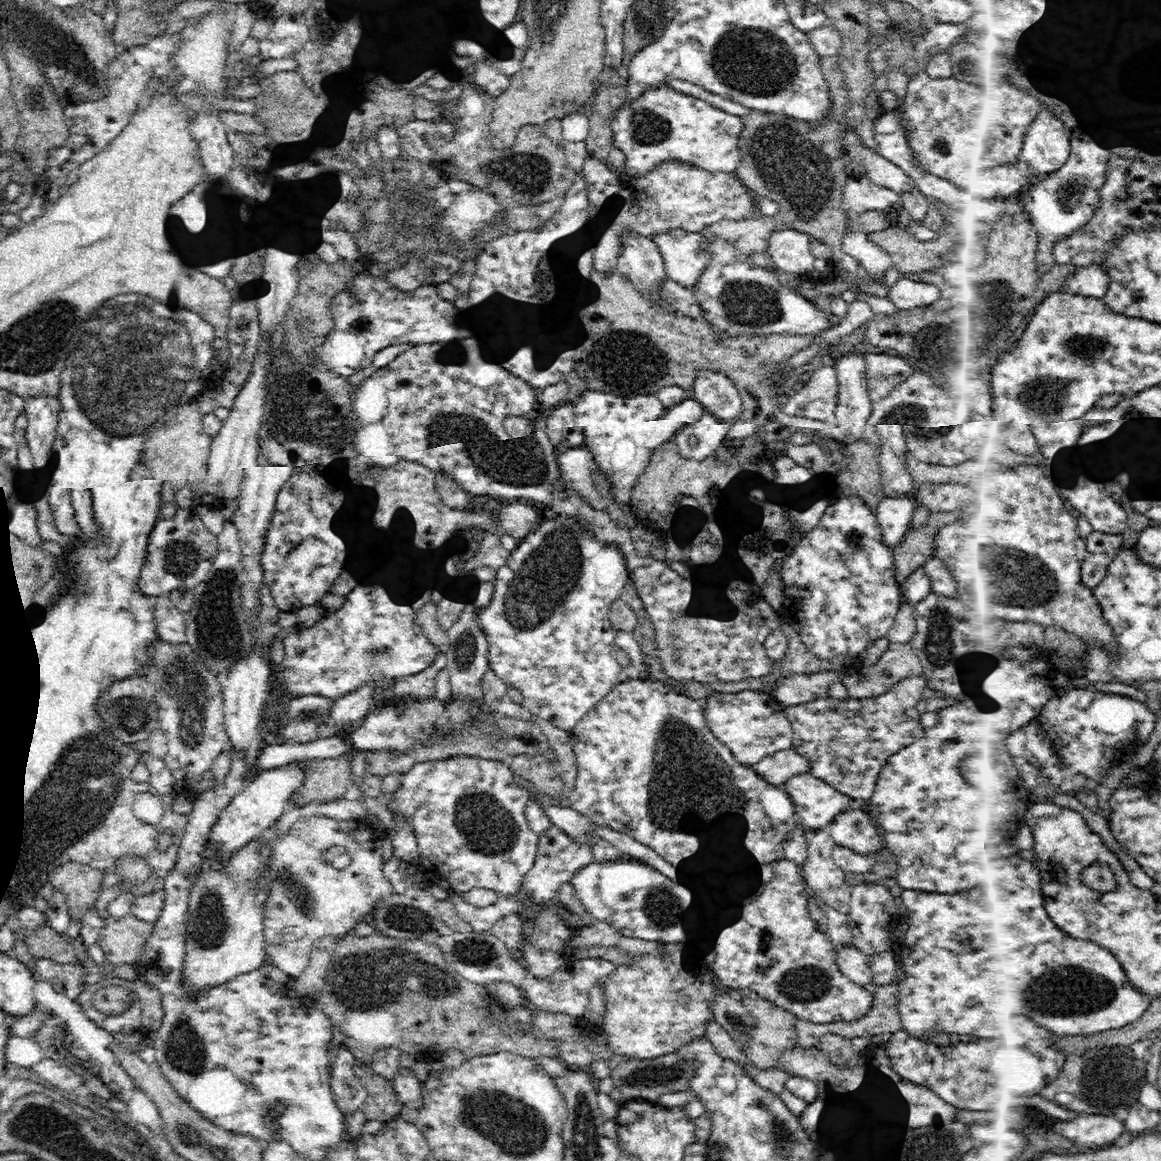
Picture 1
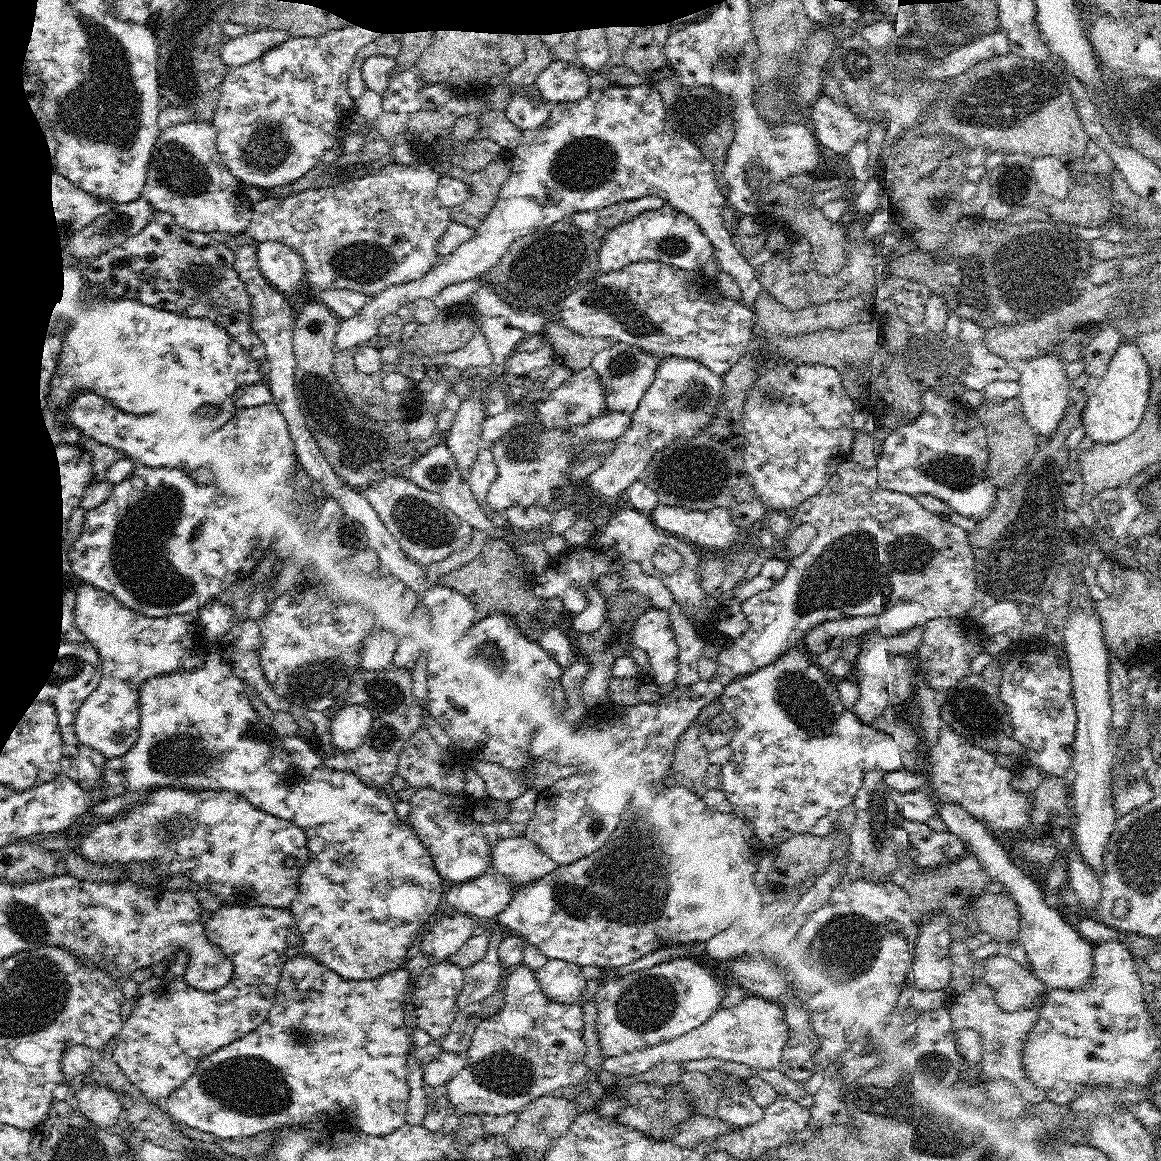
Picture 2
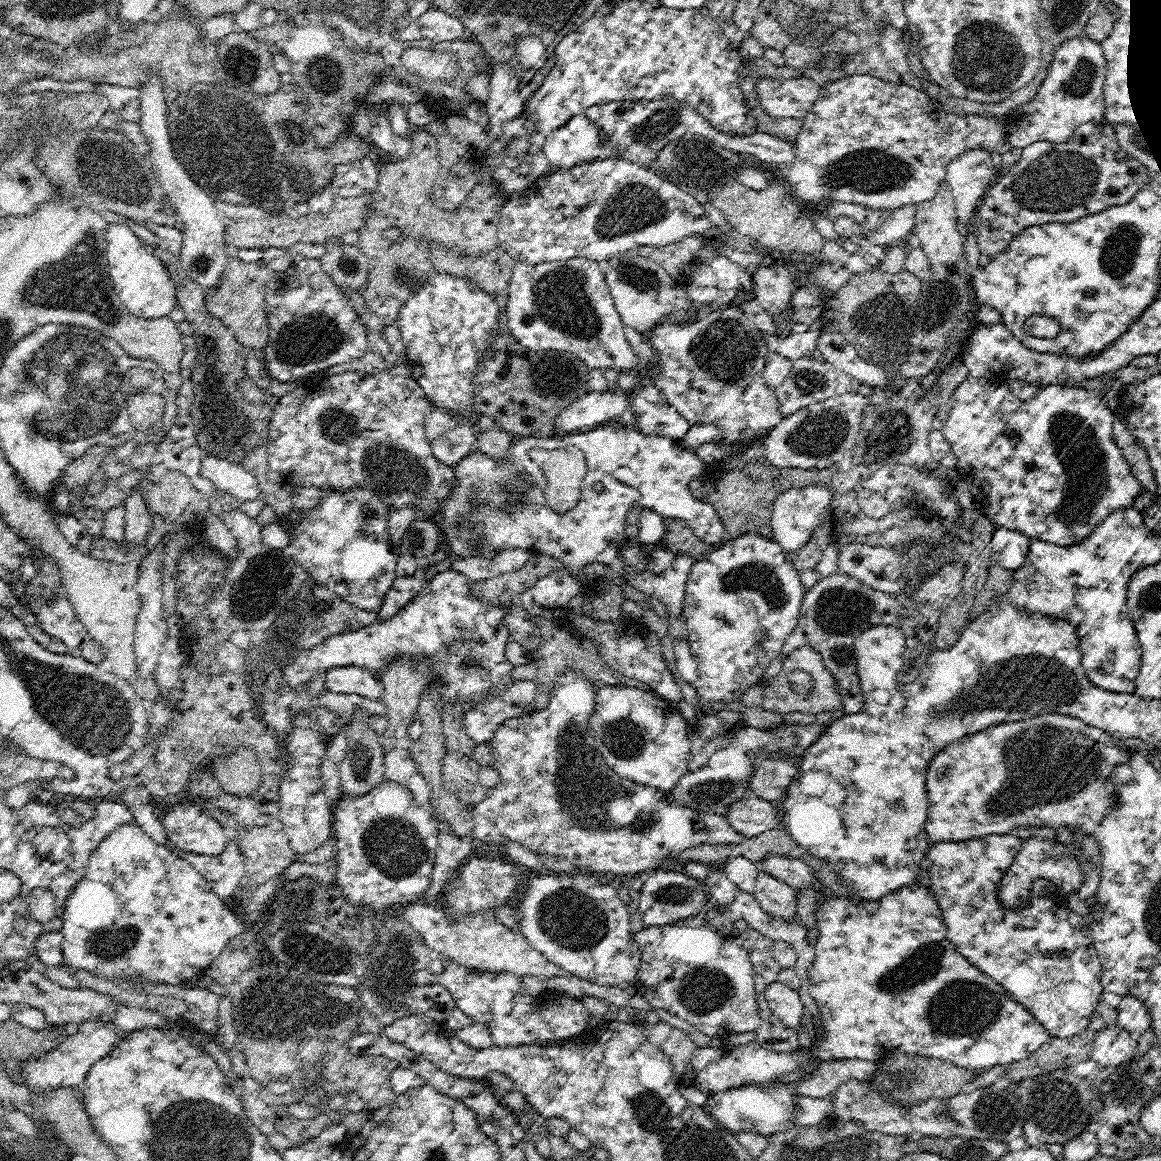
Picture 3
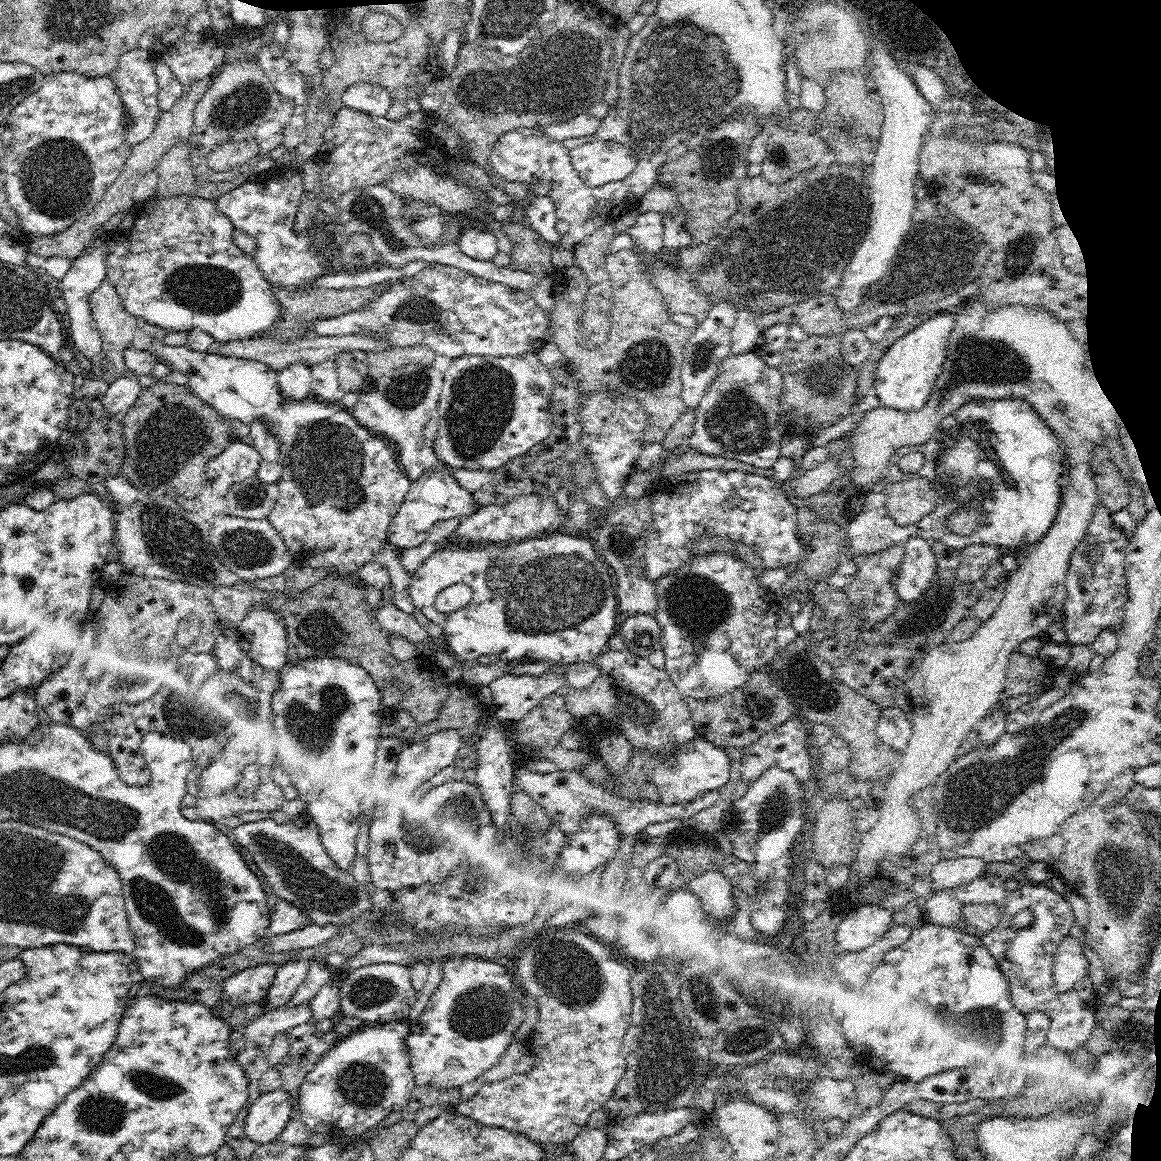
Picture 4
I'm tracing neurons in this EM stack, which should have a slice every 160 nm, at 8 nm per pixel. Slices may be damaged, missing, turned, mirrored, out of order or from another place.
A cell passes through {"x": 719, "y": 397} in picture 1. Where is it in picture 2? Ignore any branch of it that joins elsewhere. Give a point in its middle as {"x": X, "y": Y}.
{"x": 683, "y": 398}

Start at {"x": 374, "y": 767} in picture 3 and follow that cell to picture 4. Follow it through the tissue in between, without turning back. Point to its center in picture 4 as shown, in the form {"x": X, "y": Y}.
{"x": 715, "y": 893}

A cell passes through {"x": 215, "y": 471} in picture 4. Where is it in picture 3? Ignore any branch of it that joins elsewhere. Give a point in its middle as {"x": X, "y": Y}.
{"x": 794, "y": 346}

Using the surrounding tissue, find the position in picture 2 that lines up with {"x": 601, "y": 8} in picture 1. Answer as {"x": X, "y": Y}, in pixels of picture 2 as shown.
{"x": 741, "y": 121}

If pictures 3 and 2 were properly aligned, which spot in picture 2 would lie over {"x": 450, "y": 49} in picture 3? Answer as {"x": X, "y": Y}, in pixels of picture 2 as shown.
{"x": 803, "y": 151}

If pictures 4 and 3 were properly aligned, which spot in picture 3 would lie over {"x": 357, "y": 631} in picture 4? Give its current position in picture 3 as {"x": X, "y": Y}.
{"x": 707, "y": 526}

